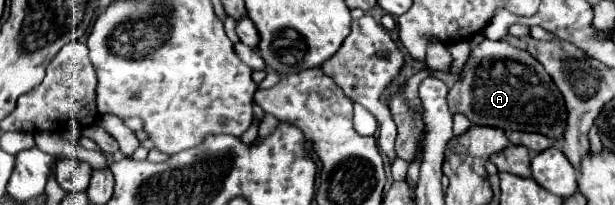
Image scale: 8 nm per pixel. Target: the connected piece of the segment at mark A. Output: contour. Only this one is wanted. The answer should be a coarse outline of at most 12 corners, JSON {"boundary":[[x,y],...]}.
{"boundary":[[484,39],[448,93],[472,125],[562,141],[564,99],[524,49]]}

